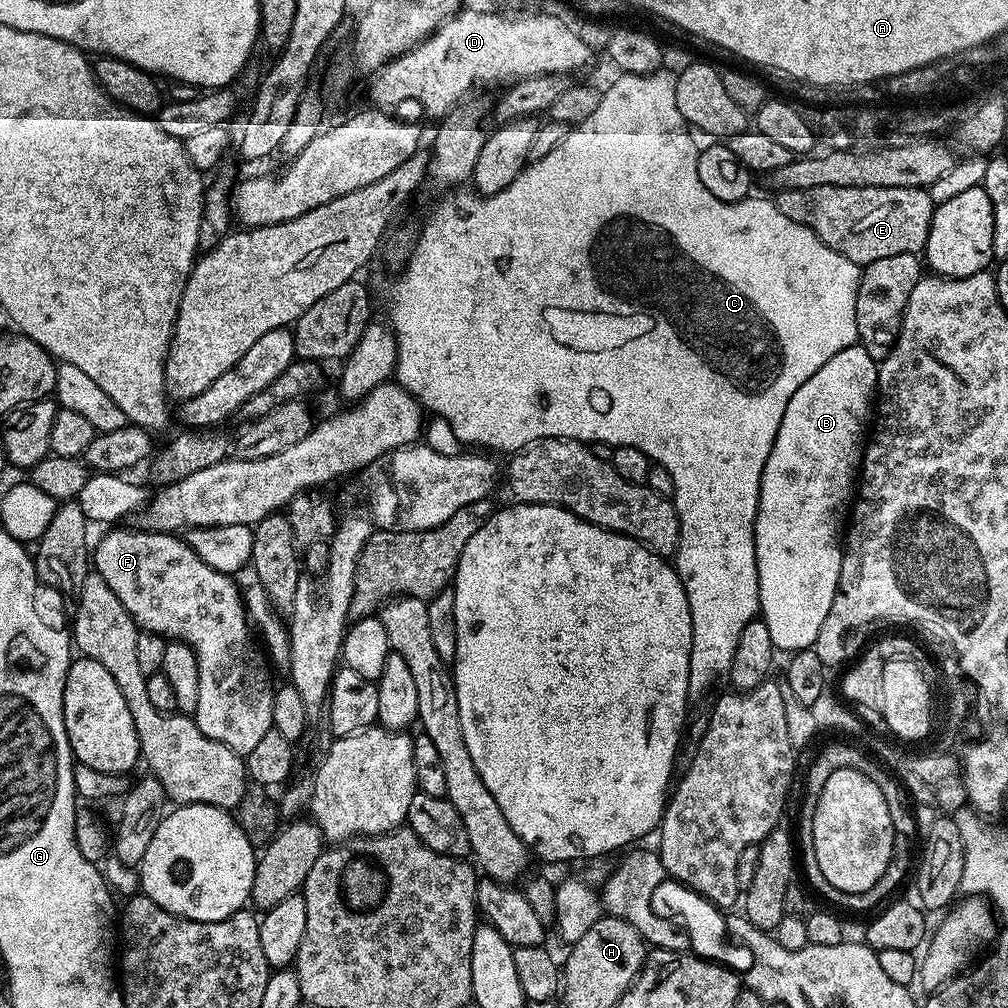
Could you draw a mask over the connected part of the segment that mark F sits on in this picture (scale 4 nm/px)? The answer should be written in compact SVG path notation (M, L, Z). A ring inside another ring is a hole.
M116 526L111 530L105 531L108 533L106 533L97 544L95 541L94 571L102 574L102 578L106 578L106 586L110 586L110 590L114 590L114 594L118 594L118 602L122 602L122 606L126 606L130 618L134 618L137 629L158 634L169 642L179 642L191 646L194 654L198 658L198 678L200 679L198 706L194 713L198 730L202 730L202 734L206 734L206 738L214 738L214 742L222 742L222 746L234 750L241 758L246 757L248 752L252 751L254 746L265 737L266 732L273 729L272 715L274 714L274 698L272 694L274 691L274 683L272 684L272 676L268 673L269 665L266 663L265 653L258 647L258 640L254 635L253 625L248 619L248 609L244 607L241 585L236 585L235 582L232 581L235 579L233 579L229 573L219 572L218 570L214 570L214 566L208 566L206 562L194 552L188 544L187 539L181 538L179 535L171 532L154 532L151 530L139 530L140 532L135 532L132 528L120 527L124 526Z

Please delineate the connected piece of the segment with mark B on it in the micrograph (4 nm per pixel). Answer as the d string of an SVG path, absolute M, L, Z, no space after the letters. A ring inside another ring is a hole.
M858 342L849 346L846 350L838 350L830 362L826 362L817 372L808 379L790 398L786 406L786 414L780 423L780 429L776 435L774 446L766 458L764 473L760 479L760 504L756 507L756 565L758 566L758 586L760 587L760 610L759 615L770 629L770 638L774 638L774 646L784 654L801 652L803 648L815 645L818 638L818 630L822 630L822 622L826 622L826 614L830 614L830 606L834 602L836 587L840 581L842 570L842 558L844 546L842 541L846 536L846 521L850 516L850 505L854 500L854 485L858 480L858 473L862 468L864 450L866 447L866 432L864 427L869 427L870 413L874 408L874 393L877 391L876 374L878 362L866 354L866 350Z

